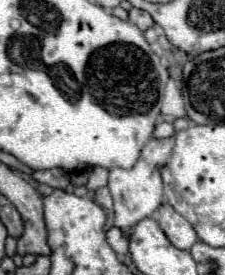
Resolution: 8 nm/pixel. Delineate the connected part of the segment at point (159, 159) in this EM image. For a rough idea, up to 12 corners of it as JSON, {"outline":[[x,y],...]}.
{"outline":[[174,137],[152,139],[132,169],[110,169],[114,225],[134,227],[164,201],[160,167]]}

